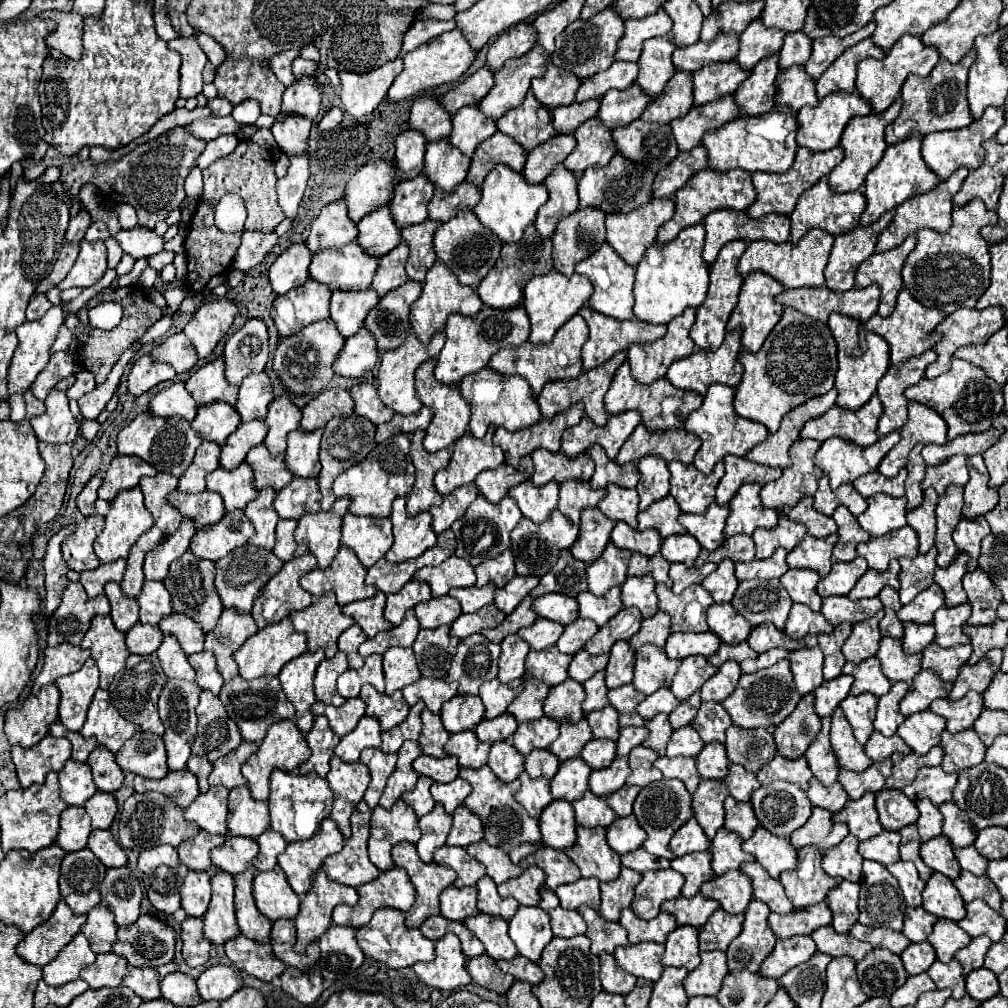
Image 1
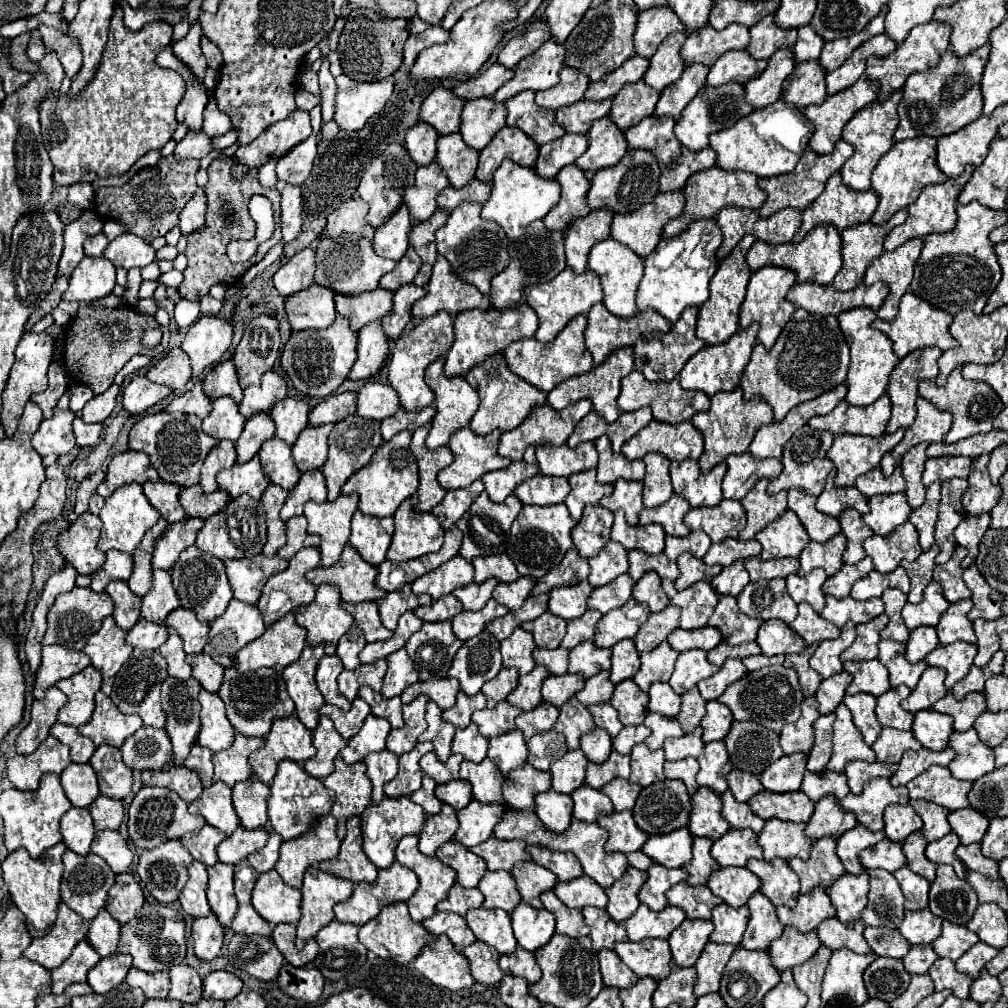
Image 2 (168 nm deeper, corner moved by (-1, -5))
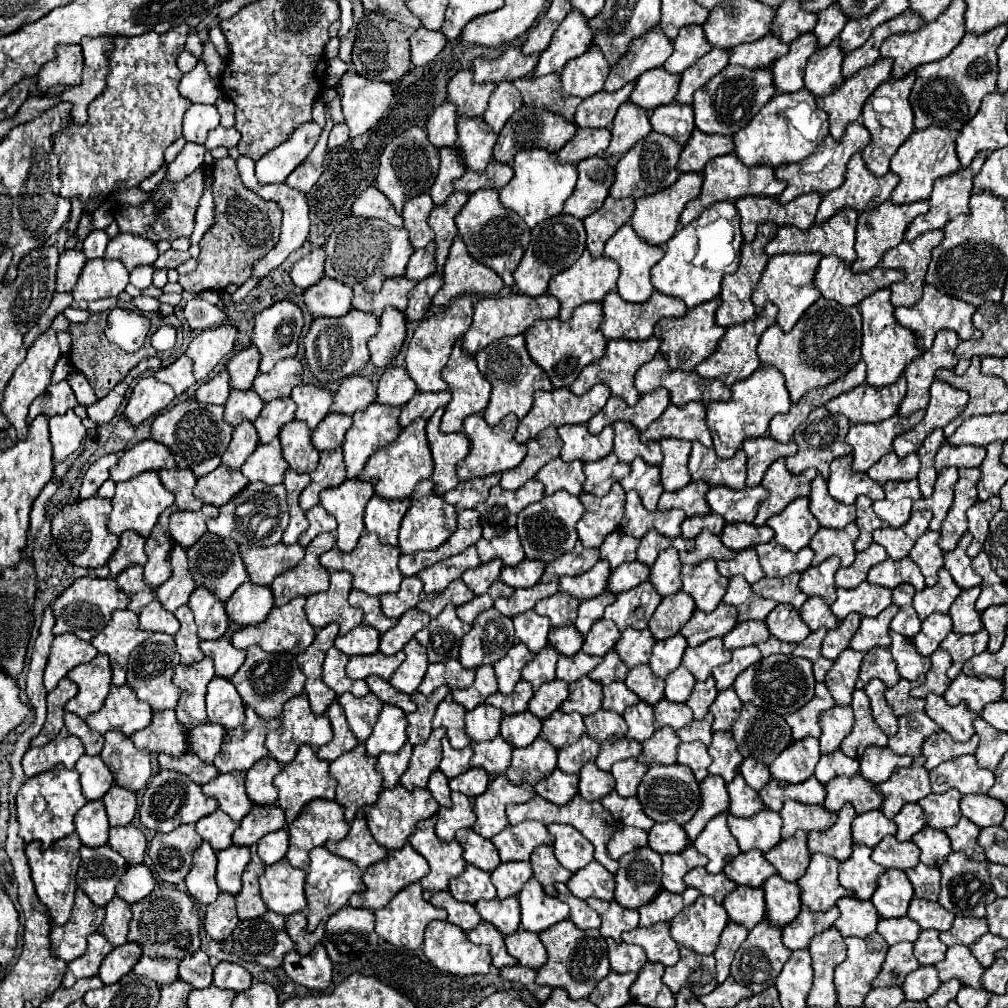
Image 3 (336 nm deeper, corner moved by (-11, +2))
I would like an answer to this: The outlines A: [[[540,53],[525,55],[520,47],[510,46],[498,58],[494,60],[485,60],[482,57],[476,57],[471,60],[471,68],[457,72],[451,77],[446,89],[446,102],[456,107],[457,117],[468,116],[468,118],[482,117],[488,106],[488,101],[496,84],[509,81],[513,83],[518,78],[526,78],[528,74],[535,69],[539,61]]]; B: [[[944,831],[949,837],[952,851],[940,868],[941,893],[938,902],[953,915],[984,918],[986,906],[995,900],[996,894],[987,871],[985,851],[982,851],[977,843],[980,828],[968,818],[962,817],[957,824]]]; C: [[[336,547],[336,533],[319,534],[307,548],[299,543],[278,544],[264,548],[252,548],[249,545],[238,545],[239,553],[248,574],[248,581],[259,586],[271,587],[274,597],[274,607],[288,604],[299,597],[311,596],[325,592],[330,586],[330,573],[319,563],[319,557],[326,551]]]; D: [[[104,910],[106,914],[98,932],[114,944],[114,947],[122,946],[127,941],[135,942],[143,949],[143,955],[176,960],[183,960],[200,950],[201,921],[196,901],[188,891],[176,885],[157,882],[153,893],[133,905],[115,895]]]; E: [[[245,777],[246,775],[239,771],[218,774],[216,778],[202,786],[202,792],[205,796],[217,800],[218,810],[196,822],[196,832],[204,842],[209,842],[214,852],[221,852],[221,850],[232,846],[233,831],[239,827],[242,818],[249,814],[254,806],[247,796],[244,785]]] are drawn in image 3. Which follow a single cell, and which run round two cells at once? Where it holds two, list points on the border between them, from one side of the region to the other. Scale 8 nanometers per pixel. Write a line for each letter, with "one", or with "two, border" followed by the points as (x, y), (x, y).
A: two, border (471, 68), (474, 81), (490, 81), (495, 85)
B: two, border (952, 851), (962, 851), (970, 858), (985, 861)
C: two, border (304, 548), (303, 557), (293, 567), (280, 573), (270, 583), (270, 586)
D: two, border (130, 905), (131, 918), (126, 933), (127, 940)
E: two, border (218, 809), (221, 809), (238, 823)

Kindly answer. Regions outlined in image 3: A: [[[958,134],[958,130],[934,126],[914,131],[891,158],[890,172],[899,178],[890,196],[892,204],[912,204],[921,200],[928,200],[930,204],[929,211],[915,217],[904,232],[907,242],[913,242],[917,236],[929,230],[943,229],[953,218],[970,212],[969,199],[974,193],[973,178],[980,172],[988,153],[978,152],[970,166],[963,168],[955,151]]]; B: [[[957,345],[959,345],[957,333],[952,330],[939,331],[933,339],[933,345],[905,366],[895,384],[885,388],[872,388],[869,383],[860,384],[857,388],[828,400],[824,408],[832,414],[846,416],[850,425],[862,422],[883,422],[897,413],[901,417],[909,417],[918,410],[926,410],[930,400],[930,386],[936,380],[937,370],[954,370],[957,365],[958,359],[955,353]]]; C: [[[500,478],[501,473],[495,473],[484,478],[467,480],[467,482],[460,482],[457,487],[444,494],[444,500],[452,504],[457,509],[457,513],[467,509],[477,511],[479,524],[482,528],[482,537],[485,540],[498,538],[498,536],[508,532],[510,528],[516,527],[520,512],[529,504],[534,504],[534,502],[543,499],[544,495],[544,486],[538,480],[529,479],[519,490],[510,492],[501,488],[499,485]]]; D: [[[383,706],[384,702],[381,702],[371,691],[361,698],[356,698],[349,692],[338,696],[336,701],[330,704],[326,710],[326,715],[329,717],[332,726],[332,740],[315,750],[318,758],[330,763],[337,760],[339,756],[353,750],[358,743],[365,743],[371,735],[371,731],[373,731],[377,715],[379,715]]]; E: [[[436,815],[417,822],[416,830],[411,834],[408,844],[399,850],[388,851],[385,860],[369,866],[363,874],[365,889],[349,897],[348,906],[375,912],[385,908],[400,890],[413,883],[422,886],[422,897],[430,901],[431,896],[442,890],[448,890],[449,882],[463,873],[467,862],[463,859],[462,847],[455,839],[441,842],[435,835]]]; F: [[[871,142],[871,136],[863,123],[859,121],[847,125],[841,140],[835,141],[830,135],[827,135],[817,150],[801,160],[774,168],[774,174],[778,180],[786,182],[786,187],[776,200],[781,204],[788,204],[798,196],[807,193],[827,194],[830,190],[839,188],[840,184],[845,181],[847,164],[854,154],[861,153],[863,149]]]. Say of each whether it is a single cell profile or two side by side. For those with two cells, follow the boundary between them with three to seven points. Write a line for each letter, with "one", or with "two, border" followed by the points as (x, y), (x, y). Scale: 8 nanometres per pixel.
A: two, border (961, 167), (938, 178), (932, 184), (928, 199)
B: two, border (902, 374), (906, 383), (906, 392), (898, 405), (898, 412)
C: two, border (498, 485), (495, 484), (488, 491), (488, 495), (474, 509)
D: two, border (336, 700), (344, 713), (348, 727), (359, 742)
E: two, border (408, 842), (424, 859), (429, 869), (420, 882)
F: one

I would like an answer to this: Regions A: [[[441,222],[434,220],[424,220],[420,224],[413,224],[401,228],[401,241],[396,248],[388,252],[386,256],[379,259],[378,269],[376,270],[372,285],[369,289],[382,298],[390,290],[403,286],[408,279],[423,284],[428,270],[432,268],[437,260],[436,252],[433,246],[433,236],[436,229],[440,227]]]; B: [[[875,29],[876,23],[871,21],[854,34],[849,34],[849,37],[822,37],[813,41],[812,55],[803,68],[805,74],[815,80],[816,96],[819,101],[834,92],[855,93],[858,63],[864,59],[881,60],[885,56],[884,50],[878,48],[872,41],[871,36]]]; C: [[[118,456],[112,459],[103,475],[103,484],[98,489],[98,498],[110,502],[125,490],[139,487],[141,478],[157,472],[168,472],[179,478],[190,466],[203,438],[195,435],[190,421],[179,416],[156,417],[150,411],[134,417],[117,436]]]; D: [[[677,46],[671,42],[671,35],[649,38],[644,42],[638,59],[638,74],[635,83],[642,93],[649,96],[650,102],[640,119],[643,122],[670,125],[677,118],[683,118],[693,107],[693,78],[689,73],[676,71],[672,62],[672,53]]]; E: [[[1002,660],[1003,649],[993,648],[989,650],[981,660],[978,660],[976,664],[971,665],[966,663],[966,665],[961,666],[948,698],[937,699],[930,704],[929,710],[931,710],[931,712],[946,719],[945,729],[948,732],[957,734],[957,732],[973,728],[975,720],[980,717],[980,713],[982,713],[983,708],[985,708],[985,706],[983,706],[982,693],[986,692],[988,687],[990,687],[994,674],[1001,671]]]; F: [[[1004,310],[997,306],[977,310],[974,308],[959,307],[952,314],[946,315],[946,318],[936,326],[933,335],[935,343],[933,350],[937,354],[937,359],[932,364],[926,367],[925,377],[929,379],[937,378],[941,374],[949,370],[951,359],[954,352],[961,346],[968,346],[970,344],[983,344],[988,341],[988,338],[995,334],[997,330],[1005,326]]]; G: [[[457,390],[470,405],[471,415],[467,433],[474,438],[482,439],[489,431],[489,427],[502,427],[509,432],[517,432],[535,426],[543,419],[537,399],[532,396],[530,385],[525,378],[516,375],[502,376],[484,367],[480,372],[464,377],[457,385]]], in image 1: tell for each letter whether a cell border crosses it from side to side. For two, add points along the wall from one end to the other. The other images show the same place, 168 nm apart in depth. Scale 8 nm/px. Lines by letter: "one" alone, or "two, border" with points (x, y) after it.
A: two, border (401, 239), (408, 248), (407, 257), (404, 262), (408, 278)
B: two, border (870, 37), (861, 39), (848, 47), (815, 81)
C: two, border (118, 455), (137, 455), (147, 461), (157, 471)
D: two, border (677, 71), (665, 83), (661, 91), (651, 98)
E: two, border (981, 694), (977, 691), (969, 690), (956, 700), (948, 698)
F: one
G: one

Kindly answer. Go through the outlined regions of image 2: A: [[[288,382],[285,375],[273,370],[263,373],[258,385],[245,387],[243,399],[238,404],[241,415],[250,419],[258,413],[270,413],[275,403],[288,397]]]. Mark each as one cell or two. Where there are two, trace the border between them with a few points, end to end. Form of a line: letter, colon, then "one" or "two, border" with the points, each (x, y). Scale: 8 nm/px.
A: one

